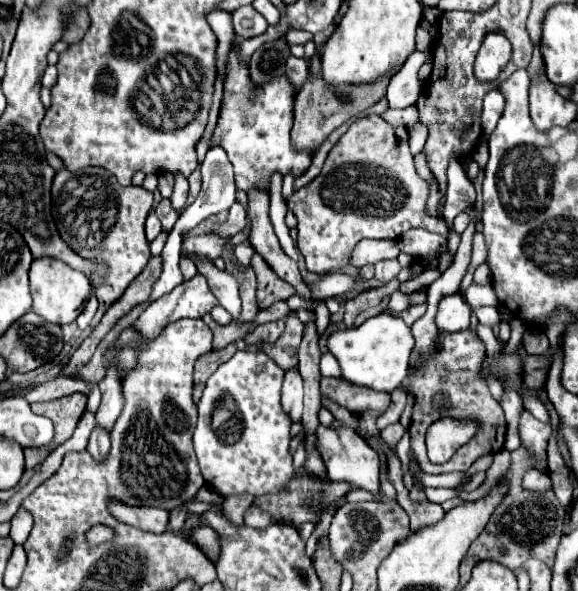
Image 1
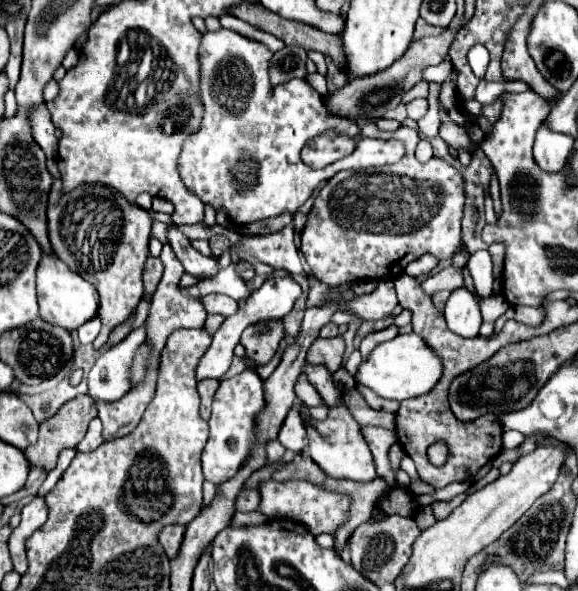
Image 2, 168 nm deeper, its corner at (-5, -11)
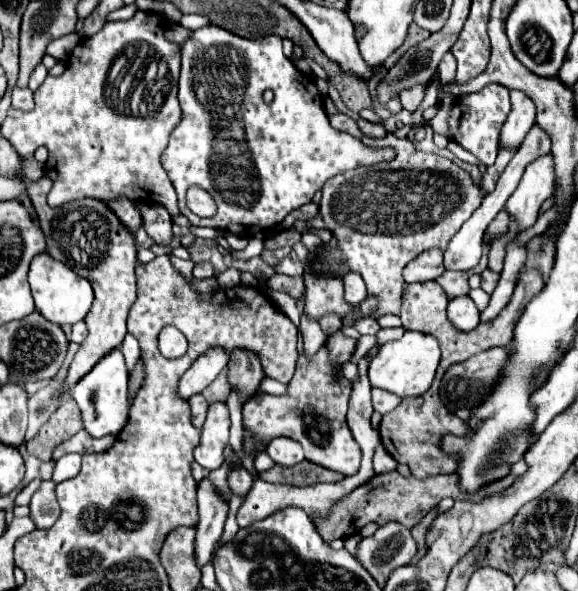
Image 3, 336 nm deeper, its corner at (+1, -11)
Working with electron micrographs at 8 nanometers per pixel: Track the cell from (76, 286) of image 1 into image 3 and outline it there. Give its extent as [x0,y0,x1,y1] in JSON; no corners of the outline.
[29,252,93,326]

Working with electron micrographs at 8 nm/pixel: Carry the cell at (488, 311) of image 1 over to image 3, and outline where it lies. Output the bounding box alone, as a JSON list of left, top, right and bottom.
[469,288,489,312]

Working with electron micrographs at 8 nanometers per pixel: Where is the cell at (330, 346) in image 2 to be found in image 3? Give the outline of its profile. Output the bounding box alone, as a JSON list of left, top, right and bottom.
[327,332,357,364]

